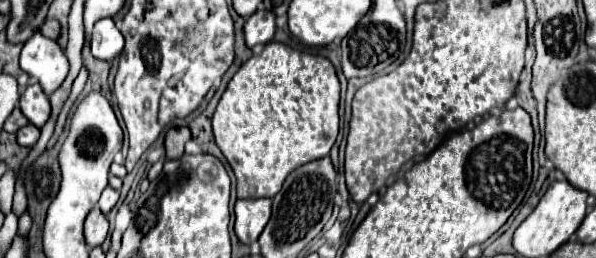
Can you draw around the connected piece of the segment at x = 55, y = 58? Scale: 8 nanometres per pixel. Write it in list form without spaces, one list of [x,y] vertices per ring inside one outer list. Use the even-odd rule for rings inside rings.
[[[35,31],[21,51],[21,69],[35,77],[43,91],[51,95],[65,81],[69,73],[69,61],[53,39],[41,35],[41,31]]]

